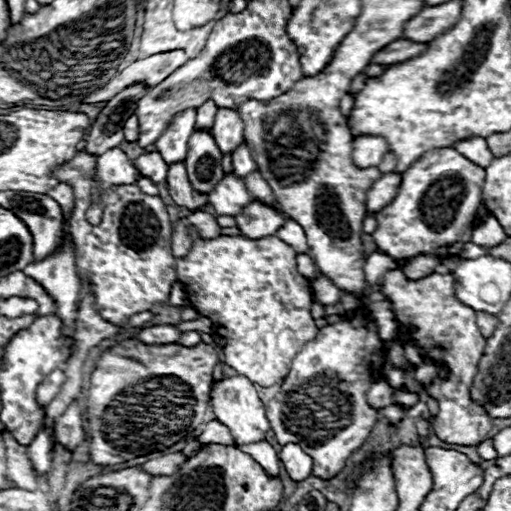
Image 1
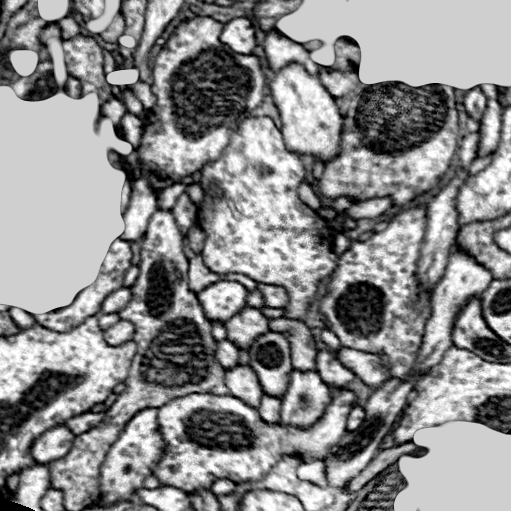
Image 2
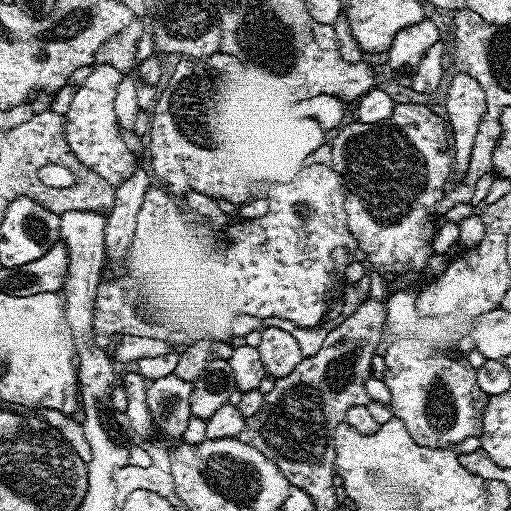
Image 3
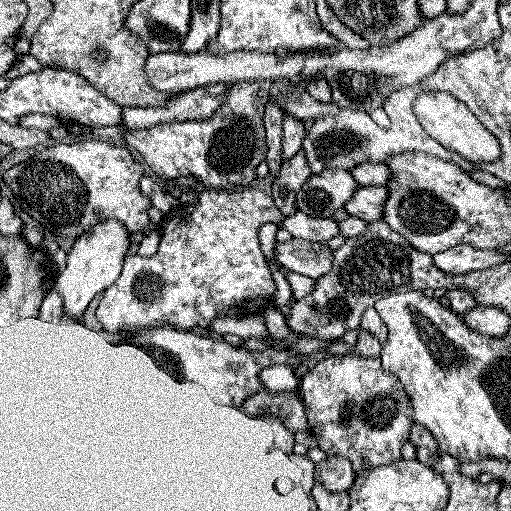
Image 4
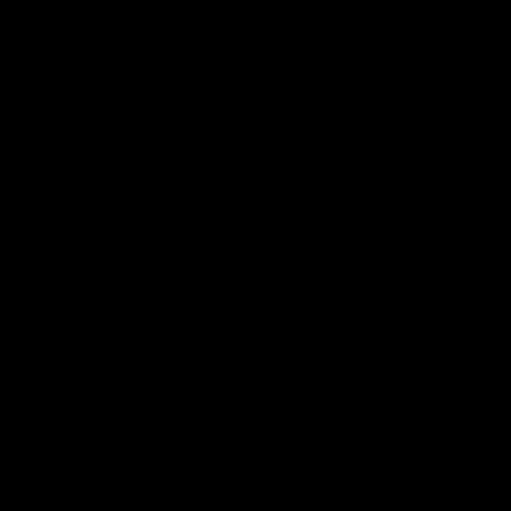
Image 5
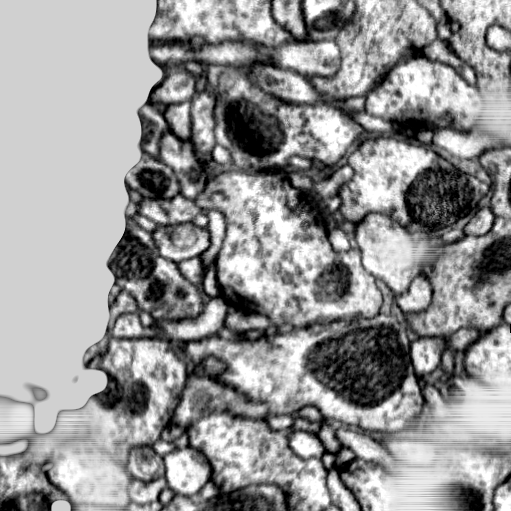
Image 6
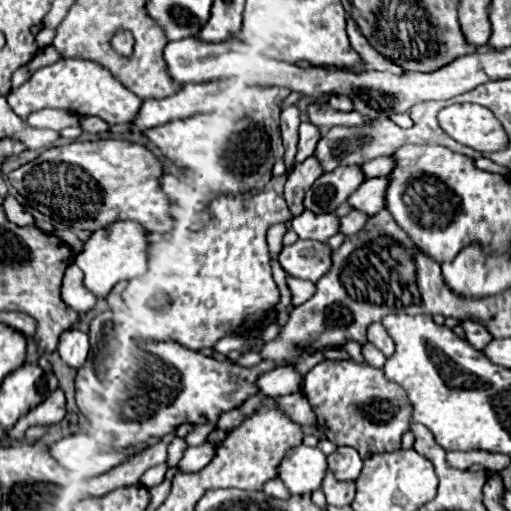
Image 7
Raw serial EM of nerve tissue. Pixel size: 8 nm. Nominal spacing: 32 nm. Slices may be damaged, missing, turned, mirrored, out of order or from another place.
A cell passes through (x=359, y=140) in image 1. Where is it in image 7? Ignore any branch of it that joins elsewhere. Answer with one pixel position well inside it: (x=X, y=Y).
(x=376, y=335)

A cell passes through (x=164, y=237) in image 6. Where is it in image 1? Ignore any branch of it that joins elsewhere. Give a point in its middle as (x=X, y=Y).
(x=261, y=220)

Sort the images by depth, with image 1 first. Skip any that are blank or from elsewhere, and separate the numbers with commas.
1, 2, 3, 7, 4, 6

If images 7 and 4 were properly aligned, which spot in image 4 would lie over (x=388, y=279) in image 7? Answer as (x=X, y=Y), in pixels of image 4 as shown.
(x=382, y=271)

